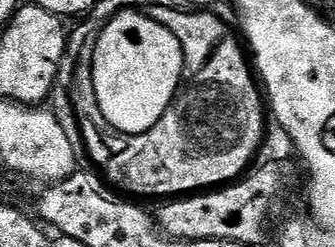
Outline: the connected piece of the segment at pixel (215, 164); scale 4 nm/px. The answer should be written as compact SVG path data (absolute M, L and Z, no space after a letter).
M225 37L216 46L210 61L206 61L199 76L193 78L192 84L189 87L187 84L177 94L166 109L166 113L162 113L159 121L146 133L127 135L114 129L114 125L110 125L110 121L102 117L102 109L92 111L92 127L81 127L84 119L78 119L91 166L103 175L117 192L127 193L132 197L140 197L136 195L184 197L189 193L215 189L239 180L249 170L248 162L255 157L256 150L264 139L264 115L266 119L266 103L262 98L257 76L250 66L245 48L241 47L232 40L232 37Z

